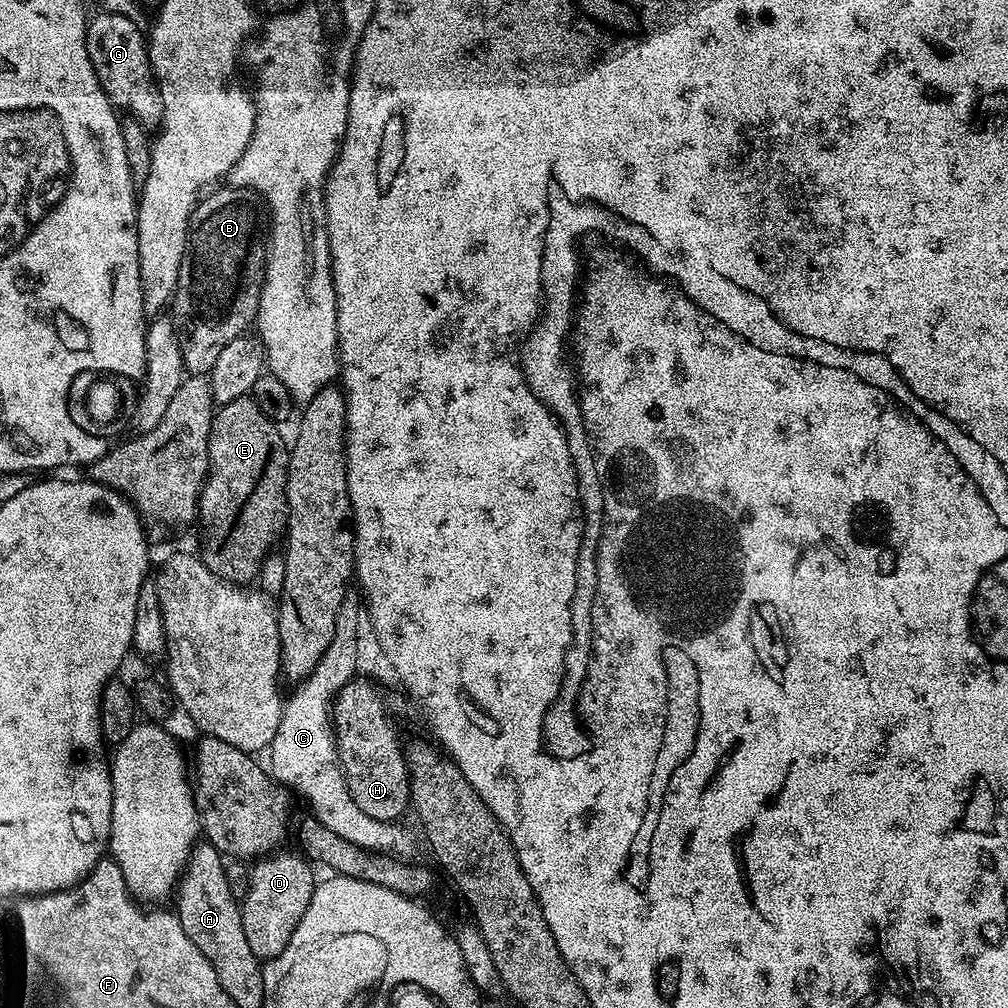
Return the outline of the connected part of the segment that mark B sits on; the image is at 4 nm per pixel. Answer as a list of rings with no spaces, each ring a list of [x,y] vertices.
[[[217,187],[215,190],[212,190],[217,190],[217,192],[212,192],[209,196],[207,193],[207,195],[197,203],[195,210],[192,212],[192,216],[188,219],[188,237],[186,238],[186,246],[184,247],[182,270],[178,274],[176,295],[173,296],[170,301],[170,316],[175,323],[177,332],[180,333],[180,349],[184,352],[184,366],[185,369],[192,374],[211,373],[214,362],[218,362],[218,354],[222,354],[224,347],[228,345],[229,342],[234,342],[234,338],[245,335],[245,333],[255,325],[256,315],[258,314],[258,302],[260,301],[262,285],[264,284],[264,271],[266,270],[266,262],[268,261],[266,229],[270,224],[270,213],[264,203],[263,196],[259,196],[252,188],[227,187],[228,188]]]

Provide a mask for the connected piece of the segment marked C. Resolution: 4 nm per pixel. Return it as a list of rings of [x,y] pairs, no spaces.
[[[350,590],[344,595],[338,610],[336,633],[326,646],[326,654],[318,658],[318,666],[305,679],[295,685],[292,697],[287,697],[278,734],[274,734],[267,749],[267,767],[278,784],[284,785],[309,804],[311,815],[319,819],[324,827],[338,834],[338,837],[352,842],[354,846],[366,848],[372,853],[406,854],[412,848],[412,840],[396,822],[370,818],[364,813],[350,794],[340,765],[336,749],[336,729],[332,727],[332,702],[336,693],[348,680],[357,675],[356,663],[360,660],[360,616],[362,620],[362,596],[359,591]]]

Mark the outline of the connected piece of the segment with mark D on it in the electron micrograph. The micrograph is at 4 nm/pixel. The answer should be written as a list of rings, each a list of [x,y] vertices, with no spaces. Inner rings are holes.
[[[284,851],[257,859],[251,865],[248,892],[240,904],[246,942],[250,942],[250,950],[261,962],[270,961],[286,950],[290,934],[298,930],[298,922],[302,922],[302,914],[306,914],[318,883],[318,876],[312,873],[313,865],[303,855]]]

